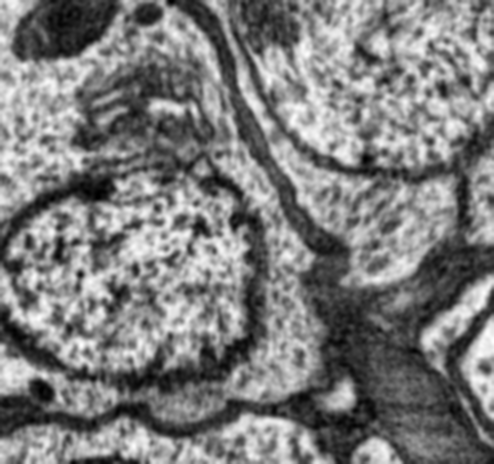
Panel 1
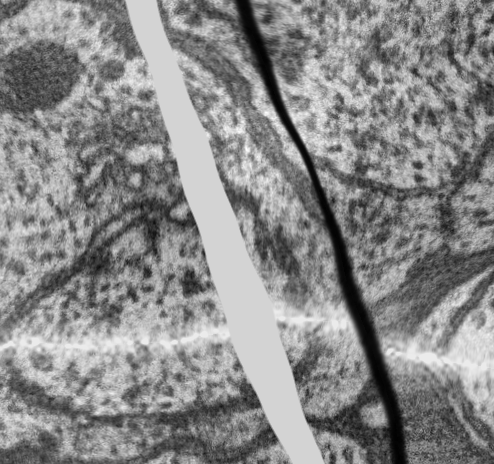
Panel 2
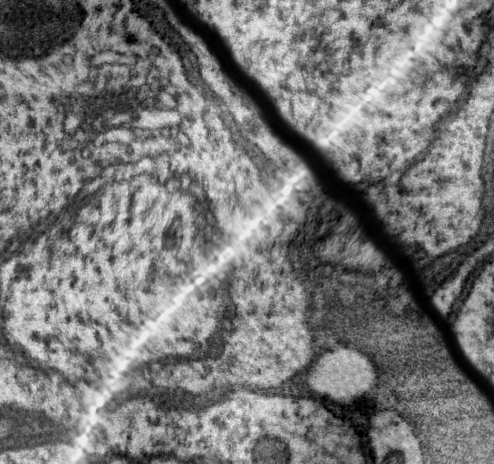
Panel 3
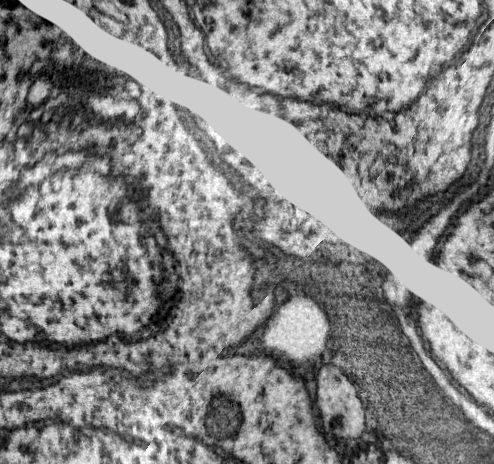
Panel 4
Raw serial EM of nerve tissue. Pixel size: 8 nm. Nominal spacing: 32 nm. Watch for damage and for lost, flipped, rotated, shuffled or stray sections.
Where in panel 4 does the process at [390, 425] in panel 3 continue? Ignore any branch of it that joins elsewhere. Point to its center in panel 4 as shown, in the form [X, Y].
[342, 408]

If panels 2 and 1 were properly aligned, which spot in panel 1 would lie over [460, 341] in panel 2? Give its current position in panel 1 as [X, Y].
[484, 341]

